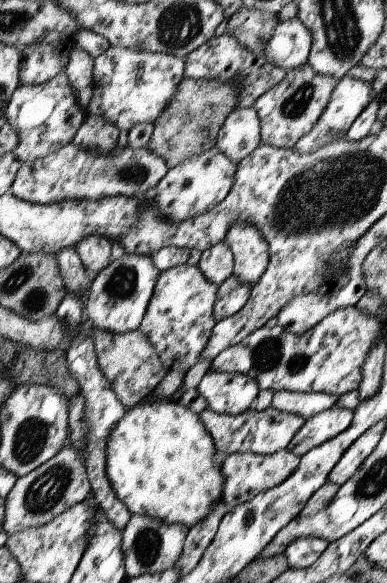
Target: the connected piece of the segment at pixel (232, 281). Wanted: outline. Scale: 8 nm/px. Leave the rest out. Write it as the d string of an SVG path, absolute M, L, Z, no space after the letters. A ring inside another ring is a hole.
M234 273L222 285L219 285L214 311L216 321L222 321L222 319L238 313L250 299L252 288L250 285L240 283L238 277L234 277Z

